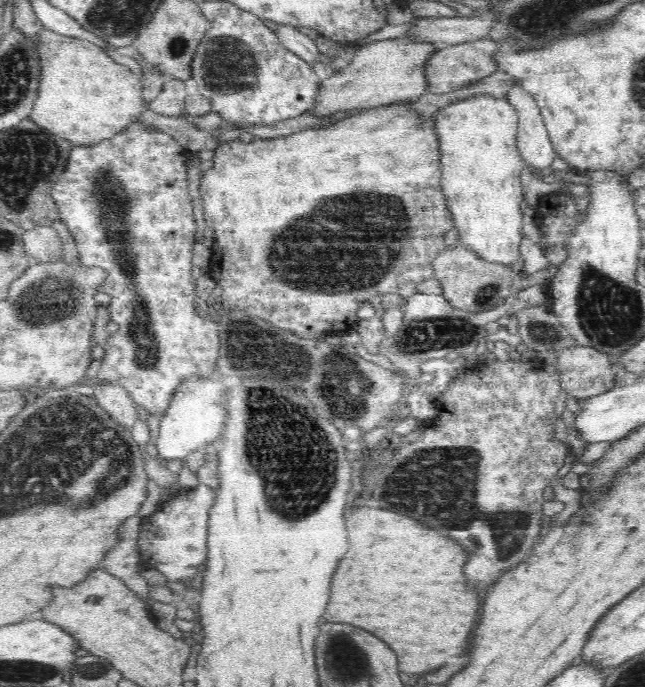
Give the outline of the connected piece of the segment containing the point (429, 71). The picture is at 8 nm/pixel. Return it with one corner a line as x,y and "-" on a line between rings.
490,38
468,43
450,46
438,46
438,50
433,52
431,59
425,64
425,80
427,80
426,93
444,94
449,93
468,84
484,79
493,72
499,70
493,54
499,51
499,42

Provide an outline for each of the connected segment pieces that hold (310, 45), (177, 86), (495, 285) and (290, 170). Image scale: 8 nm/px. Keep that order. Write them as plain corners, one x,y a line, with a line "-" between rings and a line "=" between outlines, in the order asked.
279,24
275,30
275,35
280,38
281,43
288,50
303,58
308,64
313,66
321,61
323,53
316,47
315,41
298,31
298,28
292,27
292,25
=
170,79
147,106
158,114
178,117
185,111
185,98
187,96
184,81
=
447,246
433,261
433,278
441,284
442,295
450,306
464,312
486,312
500,306
501,302
532,284
522,284
523,274
518,268
482,260
465,246
=
400,101
397,103
391,103
390,105
382,105
381,107
372,107
371,109
364,110
362,113
358,113
346,118
343,118
342,120
339,120
336,122
336,124
330,124
330,126
326,126
326,128
310,128
308,130
304,130
304,132
296,132
292,136
282,136
274,139
255,139
254,142
250,142
250,144
244,144
244,142
241,142
239,139
226,142
226,144
221,144
217,150
215,151
213,162
214,166
212,168
206,170
205,172
202,172
201,175
201,181
200,181
200,198
202,199
202,205
203,205
203,215
207,224
206,228
212,228
214,230
215,239
214,239
214,245
212,249
212,256
210,262
208,262
208,269
206,270
206,273
210,276
210,278
213,278
216,282
216,300
217,304
219,306
219,309
230,309
232,311
244,311
246,315
250,315
251,317
258,317
262,320
265,320
266,322
272,323
272,325
286,329
287,331
290,331
294,333
295,335
298,335
299,337
305,338
305,339
318,339
319,336
322,333
326,333
328,335
331,334
342,334
343,332
346,332
347,330
350,330
351,328
354,328
356,323
359,321
359,318
357,316
358,308
360,308
362,302
366,302
371,296
382,296
388,292
406,292
406,294
402,294
402,296
406,299
410,295
412,295
412,292
408,290
408,288
400,288
400,286
408,286
408,282
406,284
402,284
402,280
386,280
385,276
386,274
398,274
398,278
400,278
400,272
404,270
404,266
406,266
406,262
402,262
402,264
398,264
398,262
394,262
398,256
396,254
400,254
402,250
400,248
404,248
404,254
406,254
406,250
410,252
410,248
408,248
408,238
406,238
406,232
412,232
412,230
418,230
420,228
420,224
424,226
424,234
426,232
436,232
436,228
438,228
438,232
444,228
446,232
448,230
452,230
452,226
454,226
454,222
452,222
452,216
448,214
448,201
446,201
446,198
434,198
434,202
436,204
432,204
432,198
428,198
428,196
410,196
410,190
422,190
424,192
424,188
428,186
432,186
432,176
434,176
434,180
439,177
440,174
440,164
441,164
441,155
439,152
439,139
437,136
437,130
435,128
435,116
430,119
424,119
424,117
420,117
420,113
416,111
416,109
412,109
410,107
410,101

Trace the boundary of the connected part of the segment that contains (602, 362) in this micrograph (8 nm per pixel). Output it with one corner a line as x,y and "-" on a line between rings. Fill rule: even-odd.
576,345
557,354
561,387
570,396
587,399
614,388
613,358
595,348

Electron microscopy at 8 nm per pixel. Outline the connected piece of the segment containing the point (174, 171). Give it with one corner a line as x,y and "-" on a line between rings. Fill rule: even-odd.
135,121
129,125
123,132
104,140
96,145
75,146
70,154
68,166
66,170
58,177
54,183
52,190
52,198
58,207
58,218
66,225
77,244
80,265
92,268
102,268
107,272
106,280
100,284
100,292
104,292
111,296
108,305
110,320
118,324
118,330
108,338
107,343
103,346
104,356
102,365
94,376
96,384
103,385
102,382
118,385
130,392
130,396
137,407
147,410
148,414
156,414
160,418
166,412
170,404
170,398
174,394
174,390
178,388
178,384
183,383
188,377
196,375
196,377
208,377
212,374
213,366
218,358
218,350
220,348
220,335
217,320
212,318
202,318
194,309
194,297
196,294
196,279
192,278
193,259
192,253
196,242
196,221
192,213
192,200
188,190
188,180
186,177
187,170
185,163
188,160
184,157
183,152
186,150
172,137
154,130
148,125
140,124

